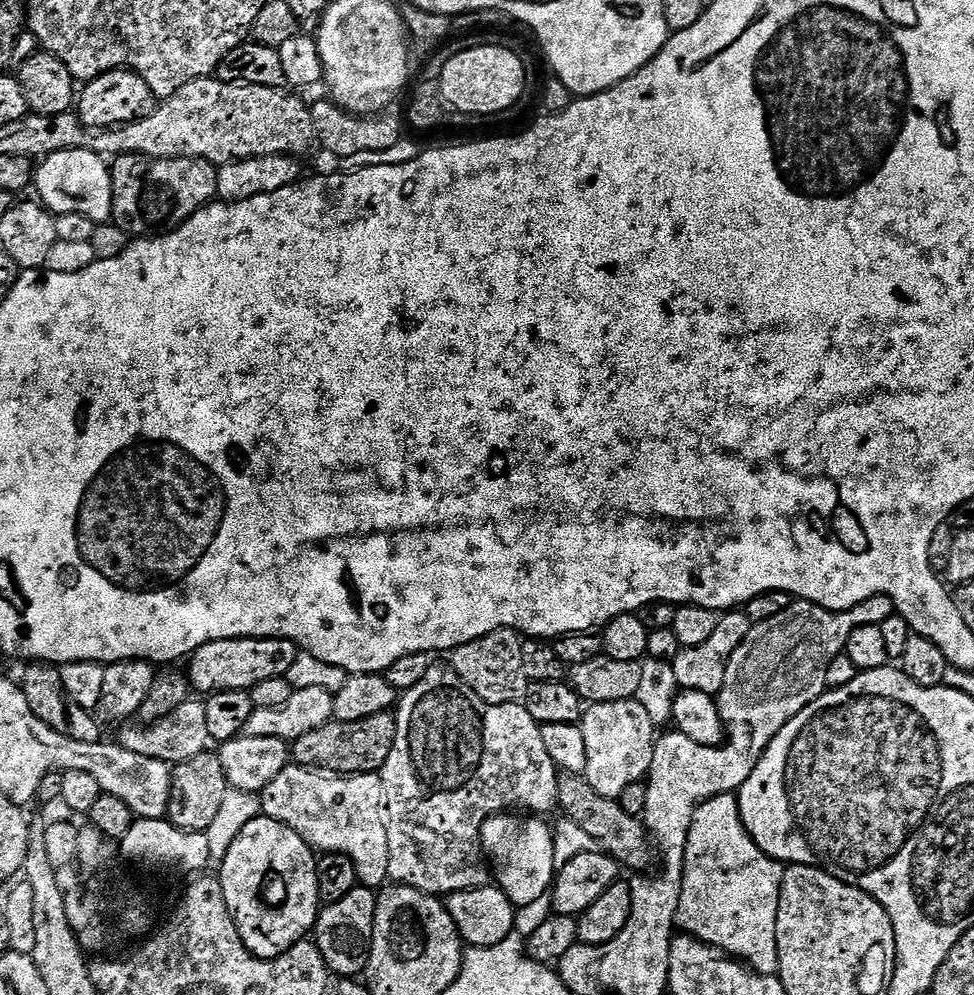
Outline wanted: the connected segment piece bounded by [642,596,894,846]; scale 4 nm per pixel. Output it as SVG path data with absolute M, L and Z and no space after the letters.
M871 596L866 598L866 602L862 602L858 606L848 608L845 612L830 612L826 608L819 607L815 604L807 602L792 602L789 603L787 608L783 608L778 614L774 614L774 618L766 618L751 625L752 629L745 631L740 638L740 645L738 650L734 650L730 654L728 659L728 665L726 666L726 678L722 682L722 690L716 693L714 699L716 702L716 709L720 711L720 717L724 723L724 731L726 733L726 739L723 744L714 748L703 748L698 746L698 742L690 742L690 738L686 738L686 734L675 730L669 730L664 737L657 739L652 746L652 761L650 762L650 768L646 777L646 804L642 813L642 823L646 829L647 835L651 837L653 841L656 840L660 844L676 844L676 846L683 846L688 840L688 830L690 828L690 822L692 821L692 815L696 813L696 808L700 804L706 803L710 798L715 796L721 796L727 792L733 794L739 793L740 787L746 782L746 778L750 778L750 774L754 770L754 766L758 766L758 762L762 758L762 754L770 746L772 739L778 734L778 730L782 730L782 726L786 726L786 722L790 722L790 718L794 718L799 712L801 712L811 700L816 699L818 695L818 687L822 680L821 673L823 673L825 666L831 662L834 657L841 655L844 651L846 644L846 638L850 638L850 634L854 630L858 630L858 626L874 626L875 624L881 624L886 622L886 618L890 618L894 615L894 609L892 607L892 600L885 596Z

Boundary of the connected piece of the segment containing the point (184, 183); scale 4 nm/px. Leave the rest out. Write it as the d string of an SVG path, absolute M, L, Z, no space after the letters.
M118 156L111 161L112 219L122 231L132 238L151 238L161 230L171 230L190 219L199 208L213 203L216 195L217 165L208 160L194 158L162 158L150 160L146 156Z

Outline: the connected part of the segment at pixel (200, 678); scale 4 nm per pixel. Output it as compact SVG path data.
M246 638L245 640L215 640L203 644L187 661L186 680L200 694L213 692L243 692L258 686L258 682L270 682L270 678L287 677L296 664L298 649L291 640L274 638Z

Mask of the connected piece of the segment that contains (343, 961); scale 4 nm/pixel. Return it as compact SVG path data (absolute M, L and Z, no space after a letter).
M357 886L354 890L350 890L350 894L346 894L346 898L338 898L338 902L324 904L319 909L314 929L314 943L316 949L322 954L324 964L333 977L356 978L359 977L359 972L361 975L365 971L366 953L372 939L372 922L374 910L376 909L376 898L377 893L373 889Z

